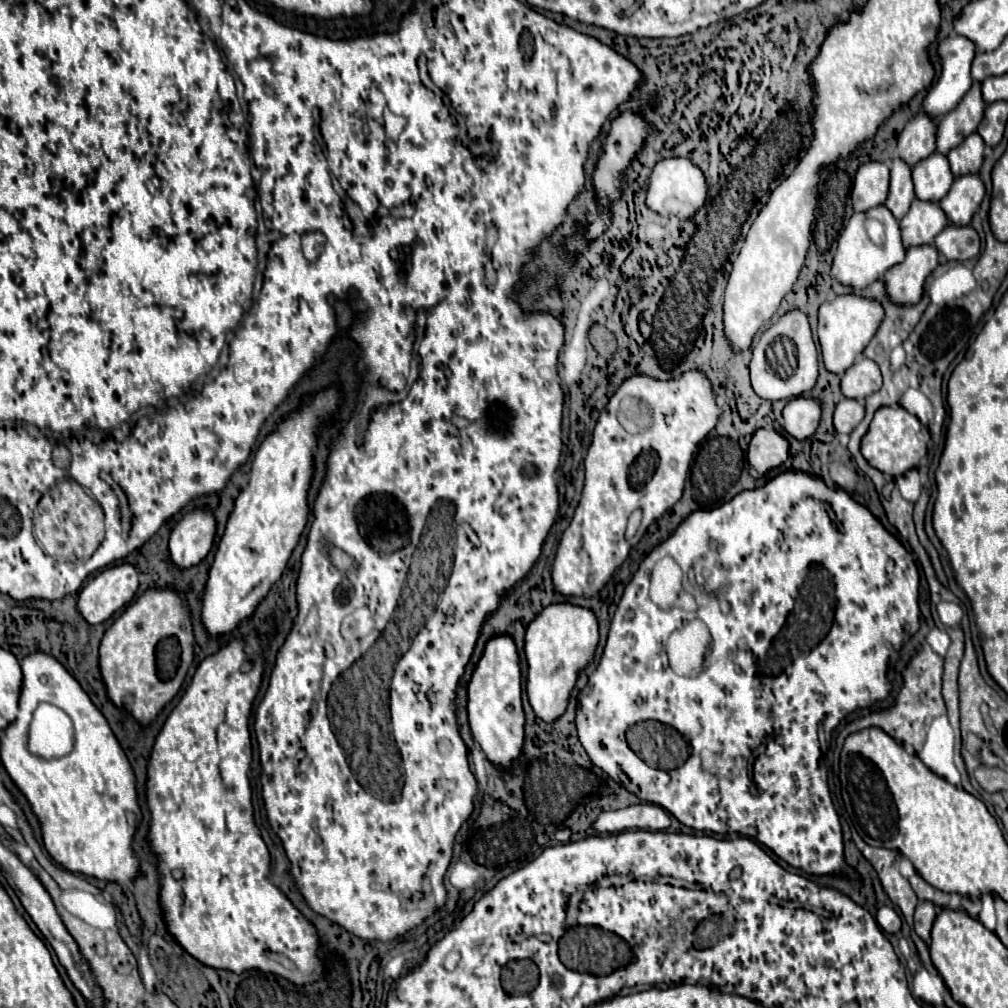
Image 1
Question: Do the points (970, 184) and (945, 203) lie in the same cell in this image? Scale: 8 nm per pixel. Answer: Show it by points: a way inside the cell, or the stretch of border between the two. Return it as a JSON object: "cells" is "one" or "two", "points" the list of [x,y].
{"cells":"one","points":[[959,194]]}

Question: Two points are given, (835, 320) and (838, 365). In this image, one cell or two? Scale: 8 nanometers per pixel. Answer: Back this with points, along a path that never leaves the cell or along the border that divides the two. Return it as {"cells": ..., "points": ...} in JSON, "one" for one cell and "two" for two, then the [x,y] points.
{"cells":"one","points":[[831,344]]}

